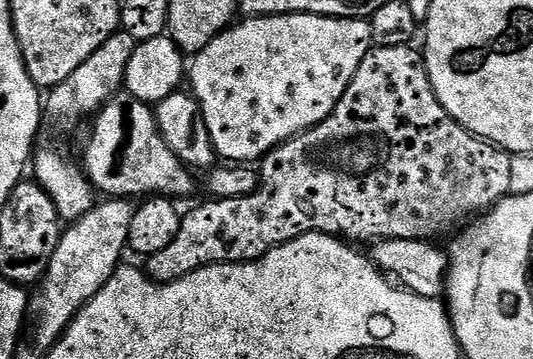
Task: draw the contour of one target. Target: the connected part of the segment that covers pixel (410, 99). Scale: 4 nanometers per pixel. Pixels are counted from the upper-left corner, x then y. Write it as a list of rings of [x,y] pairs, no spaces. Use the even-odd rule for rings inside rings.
[[[413,45],[383,47],[382,49],[374,47],[369,50],[369,53],[363,59],[363,63],[359,63],[359,71],[355,71],[355,79],[351,79],[351,83],[347,87],[343,99],[339,99],[335,111],[331,111],[331,115],[327,119],[323,119],[323,123],[311,127],[291,141],[286,141],[284,145],[274,149],[273,152],[264,157],[259,165],[259,188],[257,192],[252,193],[249,197],[209,199],[206,205],[201,205],[198,209],[191,210],[190,213],[186,212],[181,219],[179,235],[175,235],[175,239],[171,239],[171,243],[167,243],[167,247],[163,247],[163,251],[148,254],[147,272],[154,281],[166,285],[191,275],[196,269],[202,269],[204,265],[257,261],[261,257],[267,256],[272,249],[279,247],[283,242],[302,237],[305,233],[331,233],[335,237],[348,239],[353,243],[358,243],[357,241],[376,243],[393,240],[429,241],[430,239],[437,239],[435,237],[439,236],[440,233],[450,232],[449,234],[452,234],[462,223],[468,222],[482,213],[489,212],[503,198],[510,196],[512,162],[513,157],[506,153],[504,149],[500,149],[499,146],[493,145],[464,129],[447,112],[443,103],[439,103],[439,99],[431,87],[431,79],[420,48]]]

